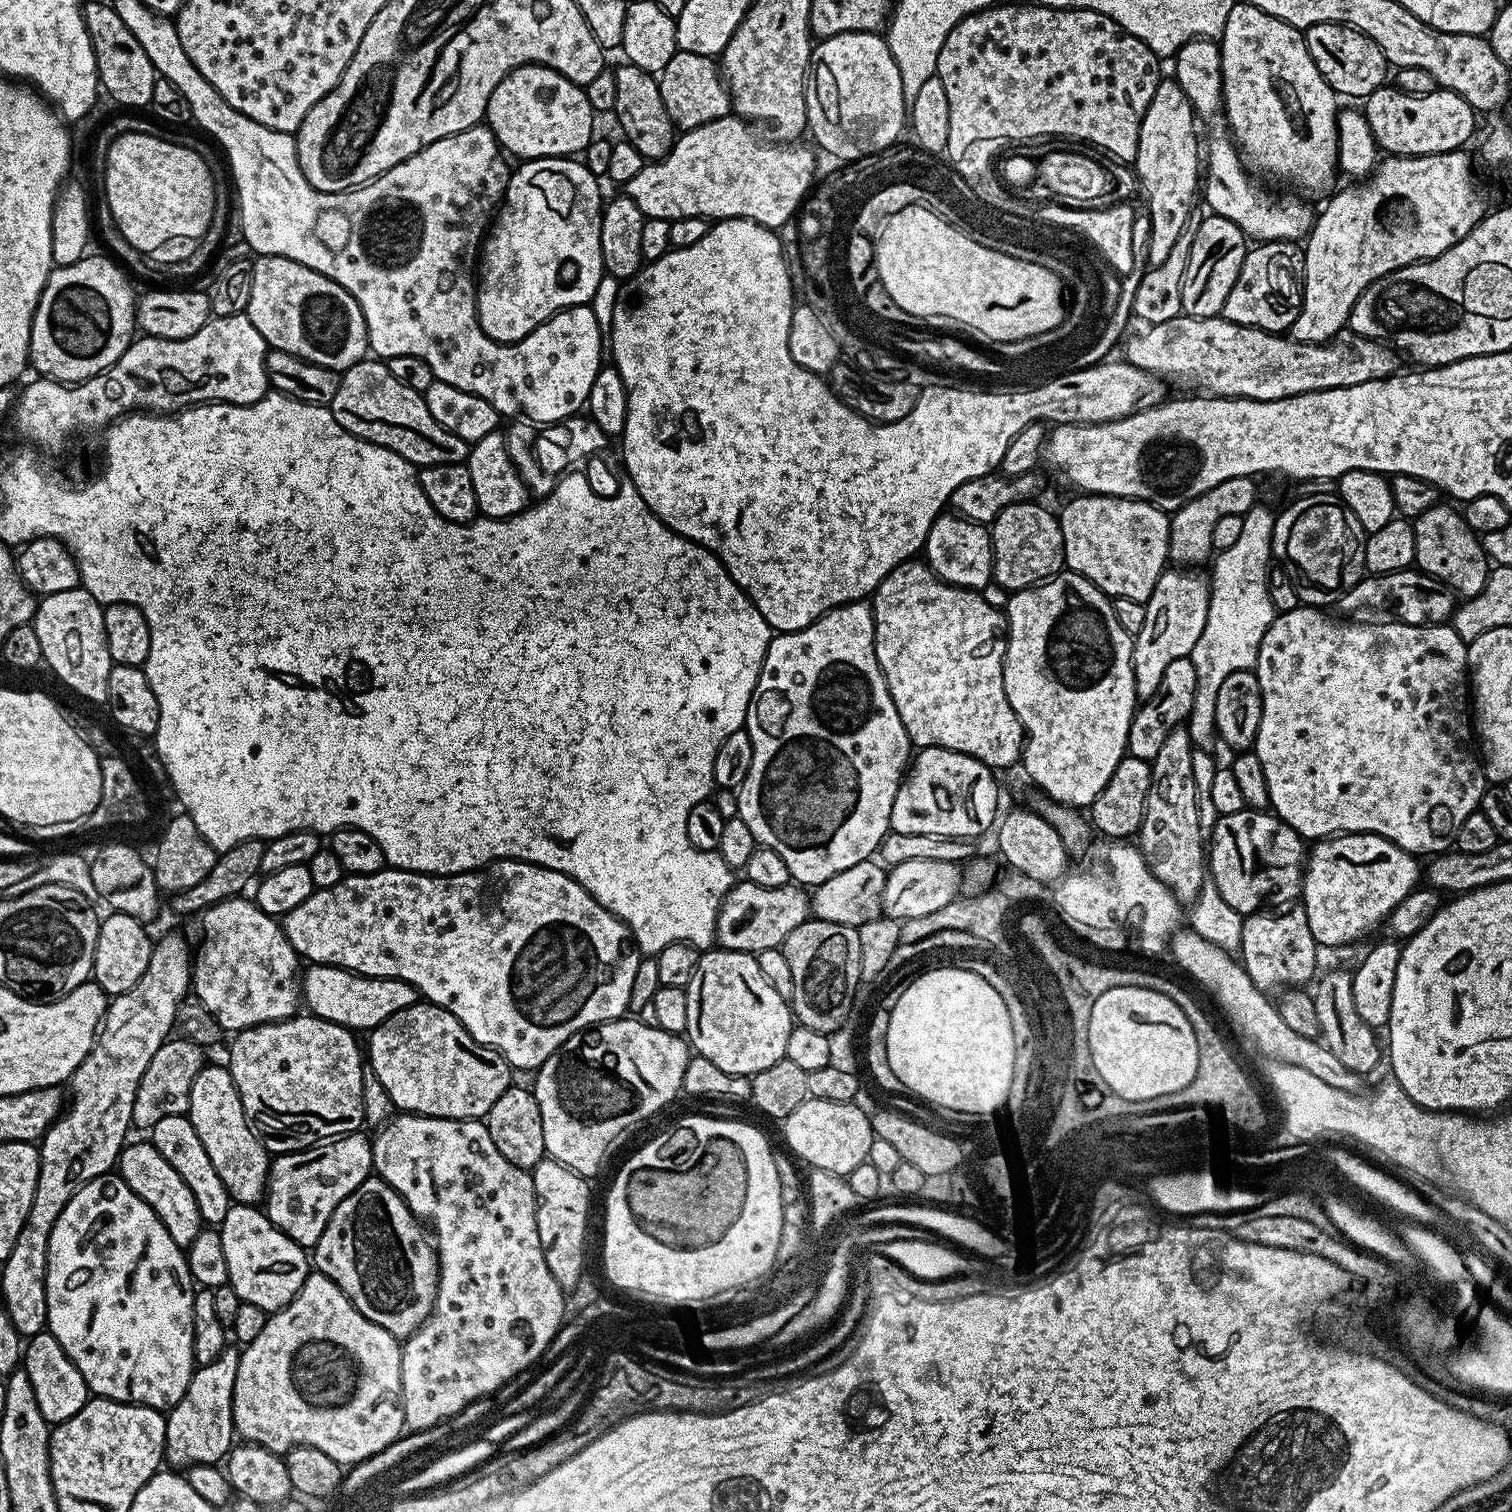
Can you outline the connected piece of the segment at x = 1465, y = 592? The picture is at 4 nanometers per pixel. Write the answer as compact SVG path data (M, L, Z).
M1447 503L1435 504L1426 514L1415 517L1412 529L1414 530L1414 550L1416 551L1415 567L1428 576L1433 576L1436 580L1441 580L1446 587L1452 589L1453 593L1464 598L1477 596L1486 586L1488 573L1490 571L1490 559L1481 544L1481 537L1472 531L1463 515L1452 508L1447 508Z

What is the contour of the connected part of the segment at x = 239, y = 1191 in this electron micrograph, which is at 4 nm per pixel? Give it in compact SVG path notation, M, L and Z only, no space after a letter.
M209 1063L198 1074L198 1078L194 1078L186 1115L198 1139L202 1141L202 1146L206 1146L206 1154L210 1154L210 1162L214 1162L214 1170L218 1170L218 1178L222 1178L222 1186L226 1186L233 1201L259 1205L268 1186L270 1153L249 1124L240 1095L234 1086L234 1078L228 1073L227 1067L220 1065L219 1068Z

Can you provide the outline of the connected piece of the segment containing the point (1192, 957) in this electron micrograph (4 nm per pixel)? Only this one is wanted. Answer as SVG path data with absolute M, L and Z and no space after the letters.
M1191 930L1176 932L1170 941L1171 952L1173 958L1176 959L1177 966L1185 968L1198 983L1205 984L1216 995L1217 1002L1228 1011L1229 1018L1256 1043L1256 1048L1262 1055L1269 1056L1269 1061L1298 1066L1302 1070L1307 1070L1310 1074L1314 1074L1314 1078L1319 1078L1322 1082L1326 1082L1326 1086L1334 1086L1334 1090L1346 1090L1347 1092L1357 1094L1365 1091L1365 1077L1361 1073L1342 1066L1340 1059L1319 1039L1302 1038L1302 1034L1294 1034L1294 1030L1290 1030L1290 1026L1286 1026L1286 1022L1282 1022L1282 1014L1279 1007L1273 1001L1271 1004L1268 1001L1271 999L1265 993L1259 992L1254 986L1254 982L1250 982L1243 963L1233 953L1225 952L1219 944L1212 944L1206 938L1199 936L1197 932Z

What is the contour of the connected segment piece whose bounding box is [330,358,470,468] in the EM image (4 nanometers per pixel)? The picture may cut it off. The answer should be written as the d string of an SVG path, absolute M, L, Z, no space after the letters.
M365 358L346 369L330 407L342 430L386 450L394 450L394 454L420 468L467 461L468 443L458 438L458 434L450 434L442 422L437 422L434 414L430 414L430 406L426 406L423 395L398 382L383 359Z

